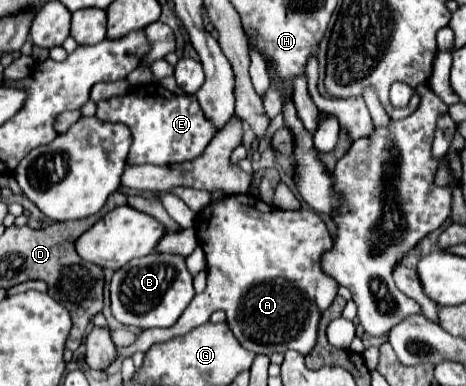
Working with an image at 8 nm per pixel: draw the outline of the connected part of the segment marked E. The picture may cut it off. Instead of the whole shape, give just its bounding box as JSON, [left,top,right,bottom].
[97,86,217,164]

